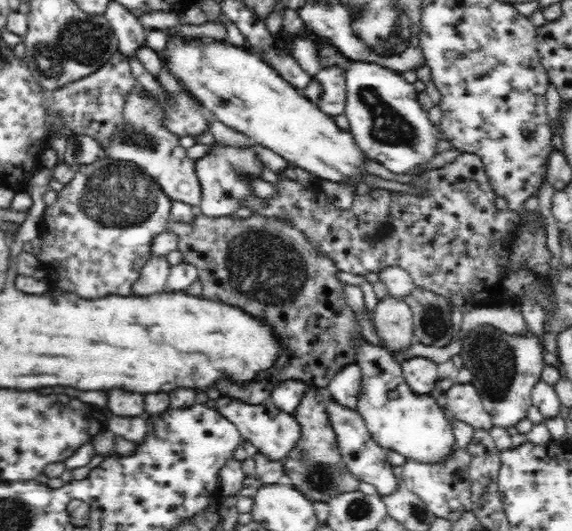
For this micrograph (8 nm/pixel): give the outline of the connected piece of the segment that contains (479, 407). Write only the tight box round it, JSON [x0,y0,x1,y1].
[446,383,494,430]

